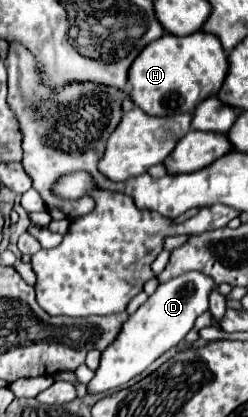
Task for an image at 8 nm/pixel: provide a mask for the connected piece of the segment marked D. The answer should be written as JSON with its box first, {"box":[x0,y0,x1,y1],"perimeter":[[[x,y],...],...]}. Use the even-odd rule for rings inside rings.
{"box":[86,272,214,394],"perimeter":[[[186,272],[174,280],[162,282],[158,290],[122,324],[116,340],[102,352],[100,366],[94,372],[94,378],[86,384],[88,394],[110,392],[122,388],[134,376],[144,372],[158,356],[184,340],[192,330],[194,320],[208,310],[208,296],[214,288],[214,280],[202,272]]]}

